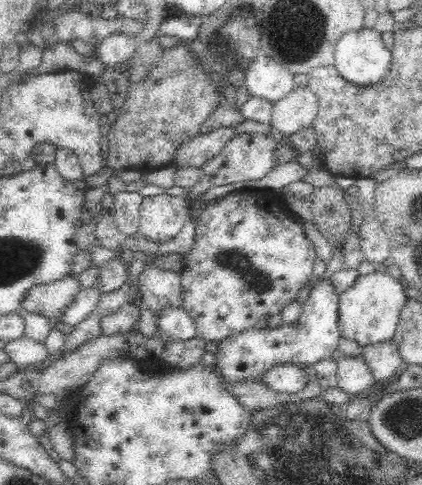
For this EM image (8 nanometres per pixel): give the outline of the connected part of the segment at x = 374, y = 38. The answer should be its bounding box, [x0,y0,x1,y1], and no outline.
[333,28,392,88]

